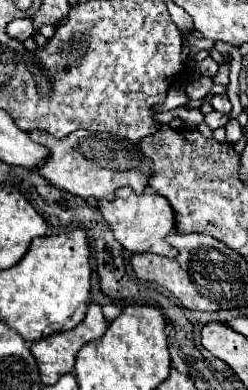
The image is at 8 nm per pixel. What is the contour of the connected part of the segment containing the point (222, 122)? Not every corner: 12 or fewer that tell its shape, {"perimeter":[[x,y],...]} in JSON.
{"perimeter":[[221,112],[205,114],[205,122],[211,130],[227,126],[229,114]]}

